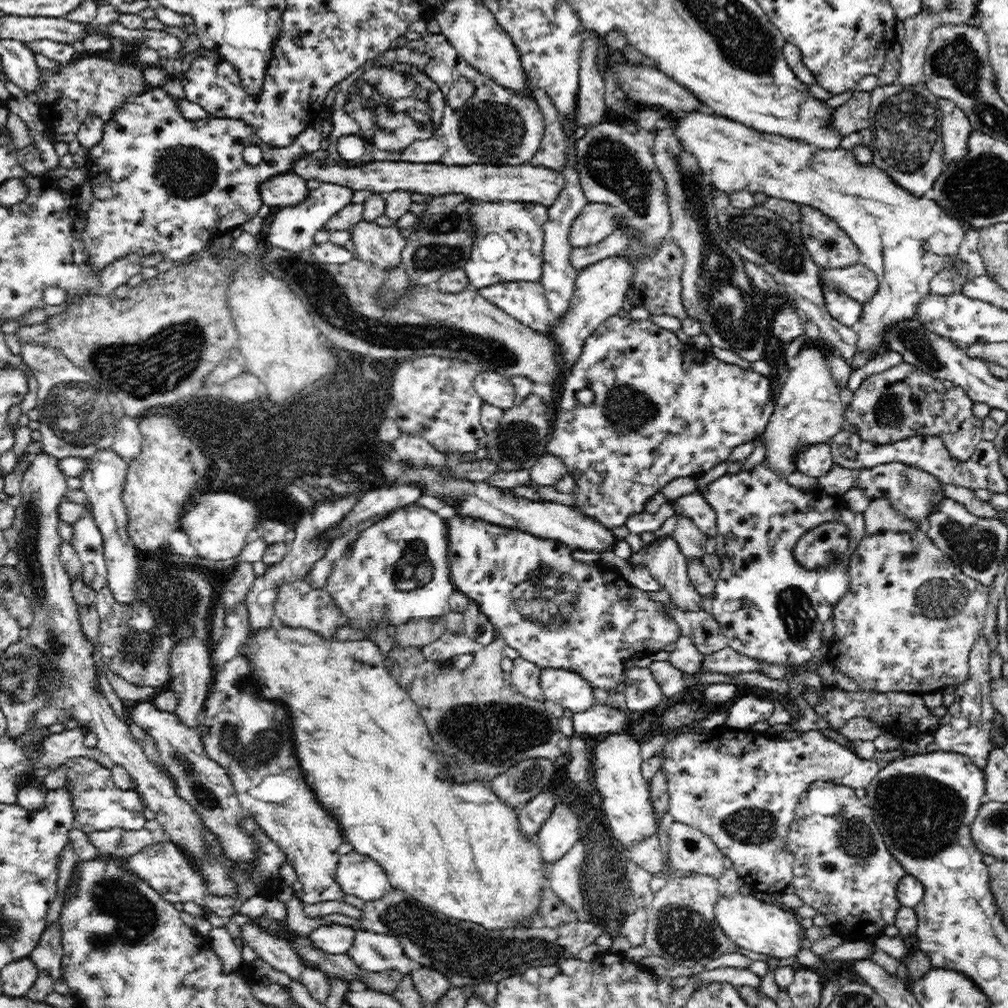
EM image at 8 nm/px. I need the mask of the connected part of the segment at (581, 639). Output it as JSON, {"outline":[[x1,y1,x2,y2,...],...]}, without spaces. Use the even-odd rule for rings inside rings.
{"outline":[[458,514,446,521,450,577,455,591,478,604,480,612,488,617,505,646,514,648,520,657,542,669,570,670,585,678,592,688,612,693,618,682,622,682,624,660,639,657,638,650,652,650,653,656,666,644,681,638,678,624,662,602,653,602,646,591,630,585,619,574,610,575,607,582,602,582,602,572,596,574,596,568,586,572,587,564,572,558,572,550,559,541]]}

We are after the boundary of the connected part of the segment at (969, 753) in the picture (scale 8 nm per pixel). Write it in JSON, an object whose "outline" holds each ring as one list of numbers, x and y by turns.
{"outline":[[984,635,977,638,969,657,969,675,966,681,952,689,954,703,948,706,946,714,939,718,938,728,933,732,940,751,960,753,967,756,978,768,984,770,989,752,996,747,992,736,992,720,996,708,991,704,990,662,991,648]]}

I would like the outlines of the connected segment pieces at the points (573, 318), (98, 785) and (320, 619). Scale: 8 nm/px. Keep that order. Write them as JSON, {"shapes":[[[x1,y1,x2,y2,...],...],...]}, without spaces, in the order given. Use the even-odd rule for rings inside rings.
{"shapes":[[[624,253,619,257,608,257,577,271,575,289,568,312,558,319,554,328,554,342,558,342,558,353,564,360,564,372,571,372,579,361,585,340,598,328,605,319,616,315,622,308,629,284,632,280,632,261]],[[84,757,67,760,65,766,67,766,65,769,66,789,70,793,72,809,74,809,73,828,78,828,86,834,111,828,124,830,145,828,147,820,142,815,145,807,143,799,139,797,135,789,122,790,116,786,111,769]],[[304,581,282,586,273,608,274,619,282,622,284,626,304,626,318,632,318,635,324,635,330,630,336,634,337,628,349,626,349,622,346,622,329,593,324,589,314,590,312,587,309,582]]]}

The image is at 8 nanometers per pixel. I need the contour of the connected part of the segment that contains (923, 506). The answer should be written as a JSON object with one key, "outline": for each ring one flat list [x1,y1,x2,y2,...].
{"outline":[[888,462,858,470,855,473,855,487,864,491,869,502,887,498,900,516,918,521,918,526,922,530,930,526,927,518,935,513,935,506,943,501,944,497,948,497,947,494,943,494,943,482,940,482,936,475,916,466,908,466,904,462]]}

